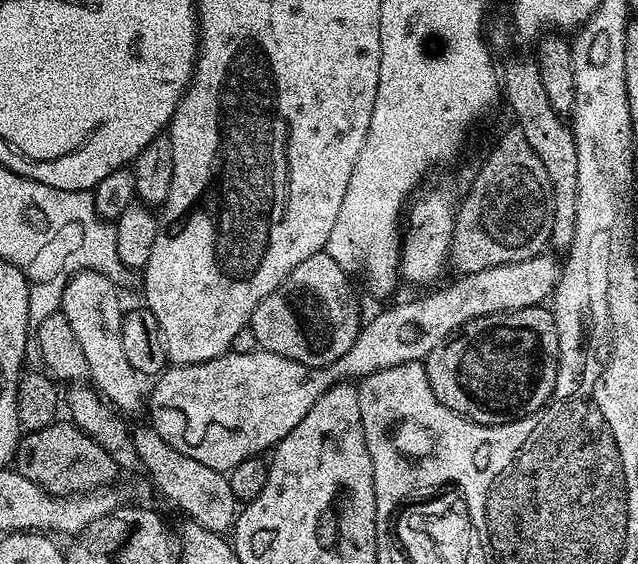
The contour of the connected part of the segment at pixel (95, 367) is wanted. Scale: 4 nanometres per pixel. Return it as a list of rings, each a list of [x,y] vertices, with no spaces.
[[[79,271],[75,277],[66,285],[66,289],[60,298],[60,311],[70,321],[70,329],[74,329],[74,337],[78,337],[78,346],[82,348],[82,354],[86,357],[88,366],[88,379],[91,386],[117,412],[136,411],[145,406],[146,387],[143,387],[142,376],[130,365],[130,360],[126,358],[126,353],[122,350],[122,321],[124,320],[125,308],[120,307],[120,295],[116,292],[117,284],[113,280],[107,279],[102,273],[97,271]]]

